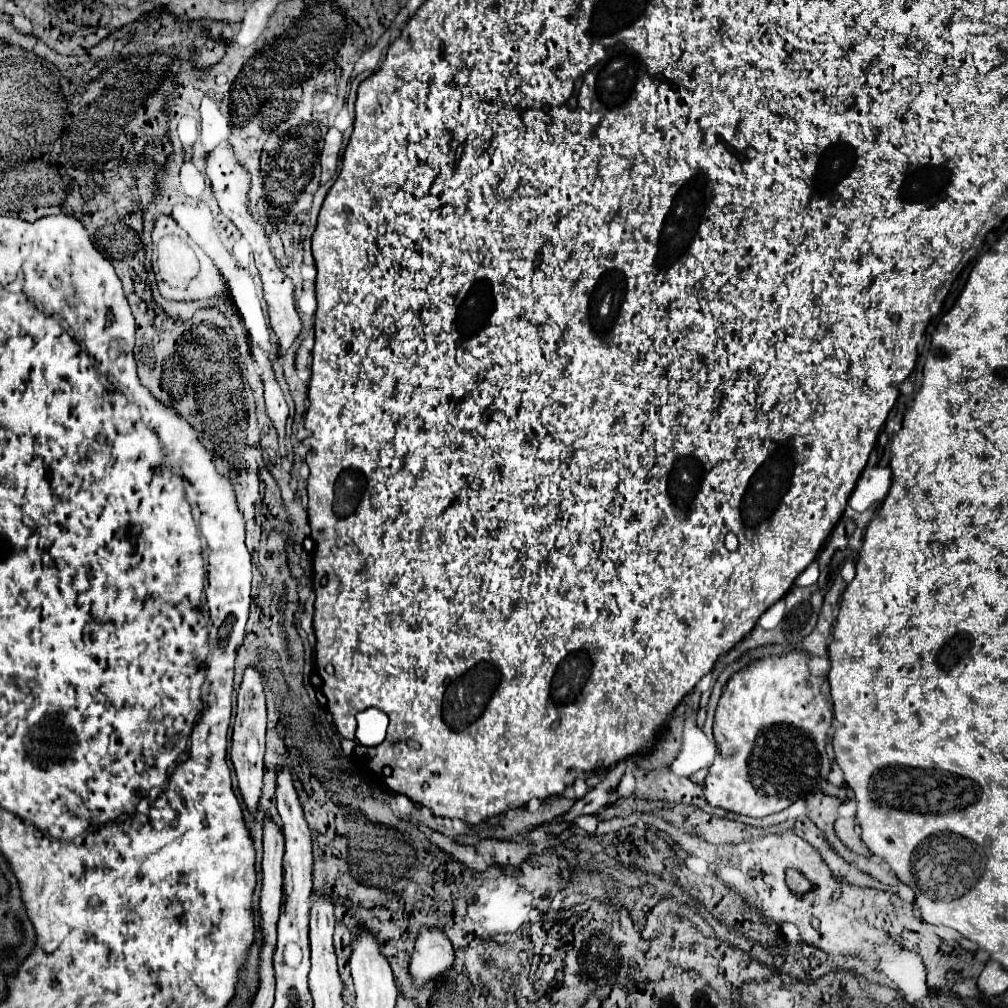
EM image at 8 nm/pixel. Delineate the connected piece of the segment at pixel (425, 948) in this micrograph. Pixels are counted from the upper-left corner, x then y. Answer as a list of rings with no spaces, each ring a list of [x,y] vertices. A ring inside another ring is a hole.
[[[426,926],[420,928],[410,956],[410,974],[414,976],[418,986],[428,980],[440,978],[440,974],[452,968],[454,962],[454,950],[446,934],[440,928]]]

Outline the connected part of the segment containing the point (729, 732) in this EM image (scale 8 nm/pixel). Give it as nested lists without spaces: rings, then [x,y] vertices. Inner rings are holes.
[[[790,650],[790,652],[782,654],[782,656],[768,656],[768,658],[762,658],[762,660],[754,660],[746,668],[742,668],[736,674],[730,676],[730,680],[728,680],[724,692],[722,692],[722,698],[718,702],[716,718],[714,718],[714,740],[718,744],[718,754],[716,754],[716,758],[714,758],[714,762],[712,762],[710,770],[708,770],[706,780],[704,780],[706,800],[712,806],[722,806],[722,808],[732,810],[732,812],[738,812],[738,814],[762,818],[762,816],[768,816],[768,814],[774,814],[774,812],[780,812],[780,810],[788,808],[798,798],[806,798],[806,796],[822,790],[822,784],[826,782],[828,772],[832,768],[830,754],[826,752],[826,732],[828,732],[830,722],[832,722],[832,704],[820,692],[820,688],[824,684],[824,678],[814,678],[810,674],[810,668],[808,668],[810,658],[812,656],[808,652],[804,652],[804,650]]]

